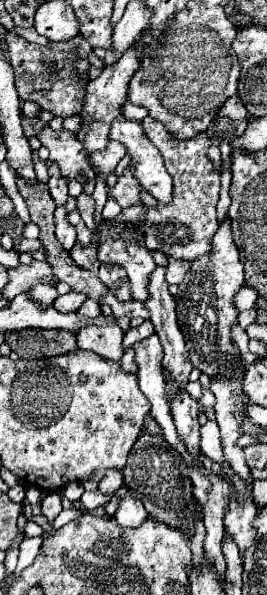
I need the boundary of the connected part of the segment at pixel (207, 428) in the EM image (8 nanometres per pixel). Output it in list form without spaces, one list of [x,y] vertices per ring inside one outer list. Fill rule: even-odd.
[[[209,420],[207,424],[201,426],[201,452],[207,454],[211,460],[221,464],[221,472],[223,474],[231,474],[227,472],[227,462],[223,460],[223,446],[221,446],[221,434],[219,434],[219,426],[215,424],[215,420]]]

